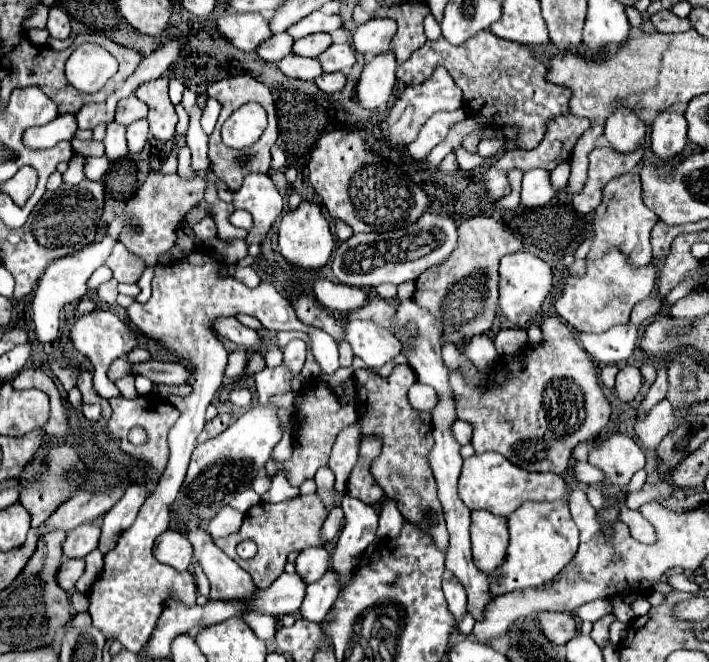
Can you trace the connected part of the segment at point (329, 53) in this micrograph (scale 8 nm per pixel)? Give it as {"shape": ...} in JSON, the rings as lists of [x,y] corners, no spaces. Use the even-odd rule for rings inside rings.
{"shape":[[[331,44],[331,48],[327,48],[321,56],[321,66],[325,72],[345,72],[349,74],[353,64],[355,64],[355,50],[351,48],[351,44]]]}

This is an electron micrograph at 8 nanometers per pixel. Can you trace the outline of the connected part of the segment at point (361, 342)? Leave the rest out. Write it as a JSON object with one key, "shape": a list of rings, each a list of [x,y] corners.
{"shape":[[[349,320],[345,340],[367,366],[383,366],[401,354],[401,342],[373,320]]]}

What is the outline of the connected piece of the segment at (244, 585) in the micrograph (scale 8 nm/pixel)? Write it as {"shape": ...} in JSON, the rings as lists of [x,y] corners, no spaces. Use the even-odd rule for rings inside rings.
{"shape":[[[187,520],[187,536],[195,548],[195,556],[201,562],[205,576],[211,582],[211,600],[249,600],[257,592],[249,572],[239,568],[223,550],[219,550],[205,528]]]}

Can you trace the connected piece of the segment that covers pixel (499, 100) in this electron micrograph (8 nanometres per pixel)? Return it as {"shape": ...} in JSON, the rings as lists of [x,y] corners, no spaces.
{"shape":[[[489,30],[477,32],[461,46],[449,44],[443,36],[439,40],[427,40],[425,46],[415,50],[409,60],[401,62],[397,68],[397,80],[405,86],[423,84],[437,66],[447,68],[455,84],[463,90],[463,108],[471,118],[477,120],[477,126],[471,134],[465,136],[463,148],[475,154],[479,144],[479,132],[485,128],[515,128],[517,136],[513,138],[517,148],[533,150],[545,134],[545,122],[559,114],[567,114],[567,102],[571,98],[569,88],[555,86],[545,80],[545,66],[541,60],[529,52],[525,46],[509,40],[501,40]]]}

